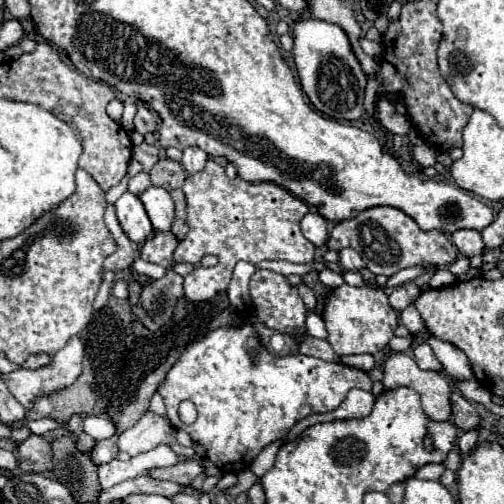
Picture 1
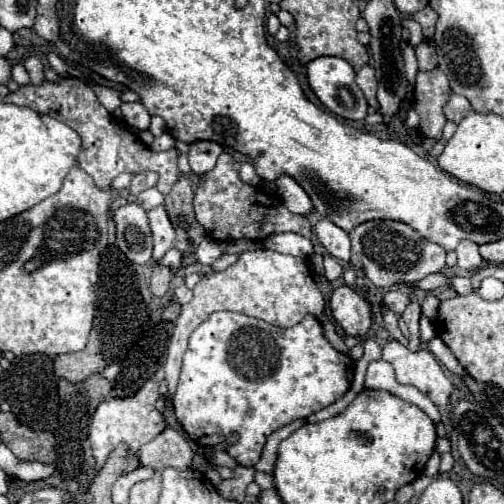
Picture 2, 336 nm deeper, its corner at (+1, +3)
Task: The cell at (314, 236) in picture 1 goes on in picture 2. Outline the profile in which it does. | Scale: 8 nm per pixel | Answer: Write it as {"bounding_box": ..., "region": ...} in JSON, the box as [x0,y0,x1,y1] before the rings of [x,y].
{"bounding_box":[276,175,312,215],"region":[[[288,175],[280,177],[276,181],[276,187],[278,187],[278,195],[282,197],[282,203],[286,205],[286,209],[290,213],[296,213],[296,215],[310,215],[312,213],[310,197],[292,177],[288,177]]]}

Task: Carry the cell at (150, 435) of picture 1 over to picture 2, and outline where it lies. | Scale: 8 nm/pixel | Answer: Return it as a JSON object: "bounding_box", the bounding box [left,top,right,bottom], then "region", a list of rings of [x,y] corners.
{"bounding_box":[164,249,326,401],"region":[[[258,249],[258,251],[244,251],[238,259],[238,263],[230,265],[228,269],[220,273],[208,273],[200,283],[194,287],[194,297],[190,303],[182,305],[182,313],[176,319],[176,327],[168,345],[164,371],[166,371],[166,383],[168,383],[168,401],[172,401],[172,395],[178,385],[178,375],[182,367],[182,357],[188,345],[190,333],[208,319],[214,311],[236,311],[244,313],[256,319],[262,319],[270,325],[290,329],[298,325],[306,315],[318,317],[326,307],[326,301],[322,293],[318,291],[310,269],[306,261],[282,255],[278,251],[270,249]]]}

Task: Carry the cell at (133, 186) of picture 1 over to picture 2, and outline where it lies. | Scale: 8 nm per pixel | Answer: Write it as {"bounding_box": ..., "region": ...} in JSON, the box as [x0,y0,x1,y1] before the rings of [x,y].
{"bounding_box":[136,189,164,211],"region":[[[146,189],[146,191],[136,195],[136,203],[148,211],[148,209],[154,209],[158,205],[164,205],[164,195],[158,189]]]}

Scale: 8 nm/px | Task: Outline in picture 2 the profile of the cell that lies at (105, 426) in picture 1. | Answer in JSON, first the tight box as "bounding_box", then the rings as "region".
{"bounding_box":[88,379,164,467],"region":[[[150,379],[148,383],[144,383],[144,387],[136,395],[126,399],[110,399],[98,405],[88,431],[88,439],[92,443],[92,453],[98,467],[106,463],[110,451],[116,449],[120,443],[126,443],[132,453],[138,453],[140,445],[152,441],[164,429],[164,419],[154,409],[156,399],[158,399],[158,383]]]}

